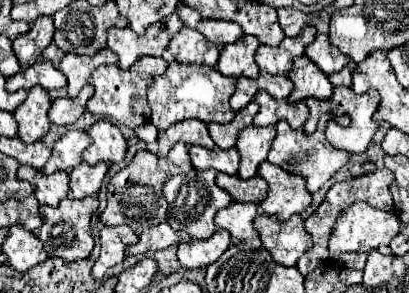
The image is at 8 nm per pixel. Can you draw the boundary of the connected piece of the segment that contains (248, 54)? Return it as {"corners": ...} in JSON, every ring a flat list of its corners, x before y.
{"corners":[[243,36,233,44,227,44,221,50,217,68,225,76,233,78,257,78,259,66,255,62,255,50,259,48,259,40,255,36]]}

